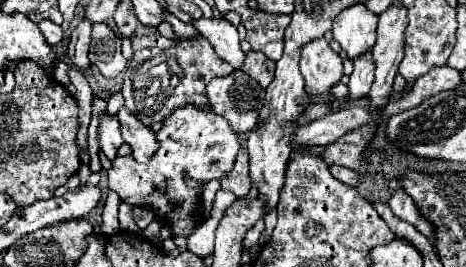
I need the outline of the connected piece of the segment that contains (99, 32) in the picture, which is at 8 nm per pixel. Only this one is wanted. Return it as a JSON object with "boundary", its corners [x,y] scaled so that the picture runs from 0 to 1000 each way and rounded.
{"boundary":[[[232,90],[197,97],[197,157],[189,210],[193,240],[210,255],[227,292],[249,292],[270,255],[270,225],[258,195],[258,142]]]}

